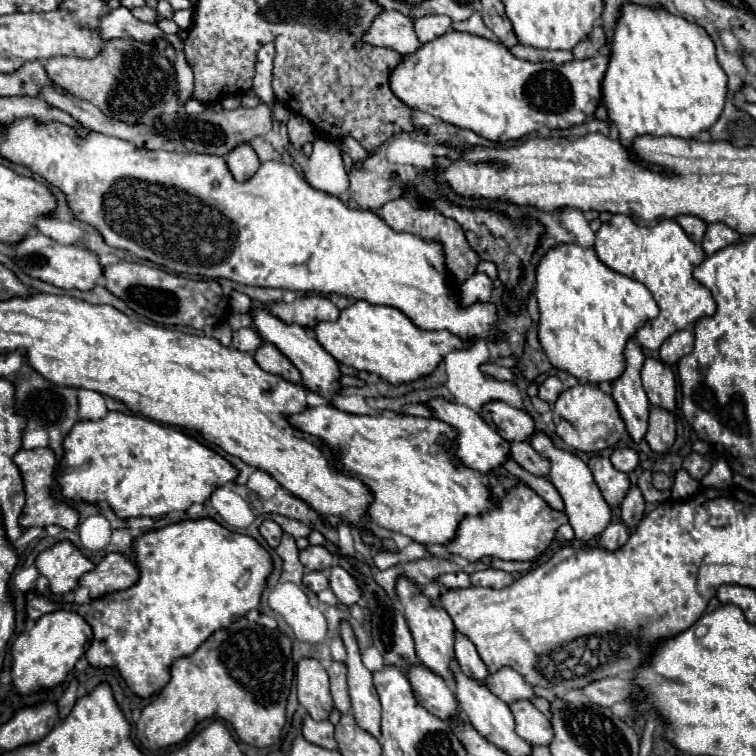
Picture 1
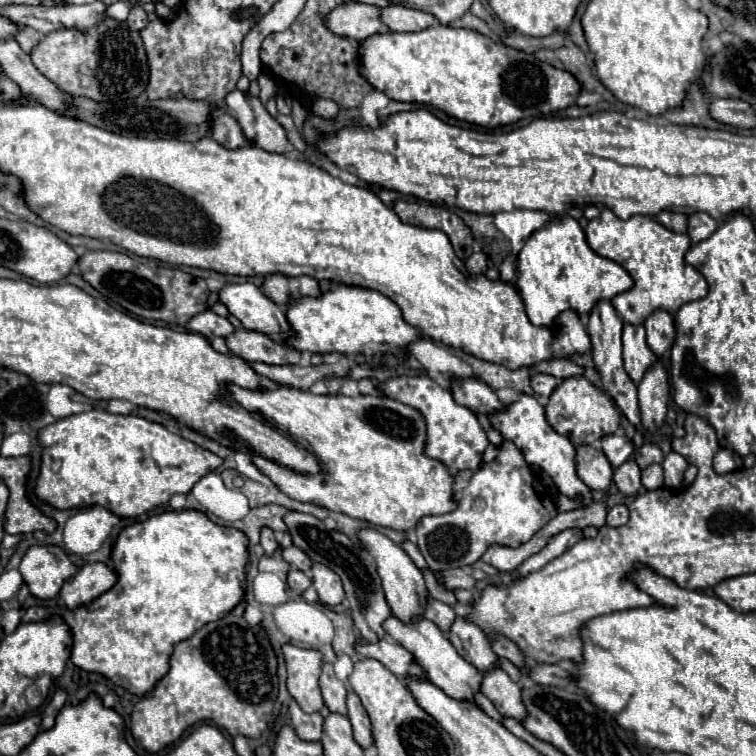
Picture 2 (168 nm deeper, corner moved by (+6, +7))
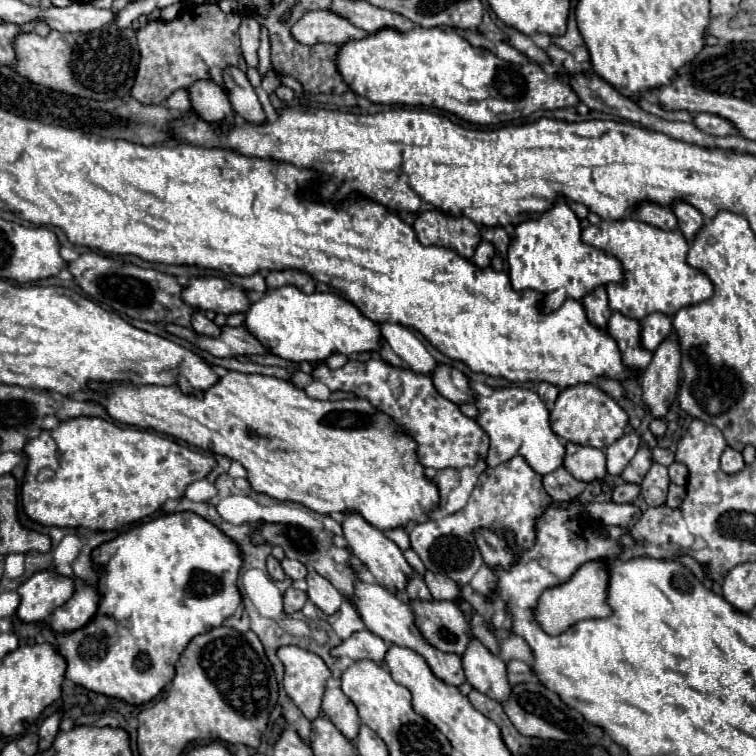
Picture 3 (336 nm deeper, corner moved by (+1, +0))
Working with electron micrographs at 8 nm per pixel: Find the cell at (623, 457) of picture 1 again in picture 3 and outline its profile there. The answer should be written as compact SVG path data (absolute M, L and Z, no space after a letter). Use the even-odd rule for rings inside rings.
M629 432L623 438L619 438L615 444L605 448L607 472L613 474L613 476L619 476L623 472L623 468L635 456L635 452L639 450L639 444L641 444L641 438L637 436L637 432Z

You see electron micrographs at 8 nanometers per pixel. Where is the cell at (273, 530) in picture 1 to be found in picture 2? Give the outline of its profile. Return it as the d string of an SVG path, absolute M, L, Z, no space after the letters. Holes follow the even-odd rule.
M262 529L260 545L262 545L262 549L264 549L264 553L266 553L266 555L272 555L272 553L278 549L278 543L276 543L276 539L274 539L272 529Z

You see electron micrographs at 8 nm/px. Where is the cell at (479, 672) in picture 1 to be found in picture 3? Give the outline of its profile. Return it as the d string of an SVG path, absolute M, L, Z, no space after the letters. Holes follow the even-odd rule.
M413 574L413 578L409 580L405 592L407 592L409 600L425 600L425 602L431 600L431 592L429 592L427 584L417 574Z

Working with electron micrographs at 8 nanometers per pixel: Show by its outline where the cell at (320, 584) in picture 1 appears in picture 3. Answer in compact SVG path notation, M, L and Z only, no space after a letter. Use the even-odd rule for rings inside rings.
M289 588L289 590L285 592L285 612L287 612L287 614L301 610L305 602L307 602L307 592L297 590L297 588Z

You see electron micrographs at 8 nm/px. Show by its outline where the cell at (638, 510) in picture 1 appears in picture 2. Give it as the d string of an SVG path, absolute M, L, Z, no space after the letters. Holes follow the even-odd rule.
M630 459L624 465L620 465L618 469L614 469L614 483L618 485L620 493L624 493L624 495L638 493L642 483L640 483L640 467L636 465L634 459Z

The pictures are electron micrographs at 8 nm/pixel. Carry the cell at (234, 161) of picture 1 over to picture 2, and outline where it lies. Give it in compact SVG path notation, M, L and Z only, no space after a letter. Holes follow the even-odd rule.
M216 105L216 113L212 113L212 133L208 133L208 137L224 145L226 149L238 149L246 143L238 121L232 117L232 113L226 107L218 107L218 105Z

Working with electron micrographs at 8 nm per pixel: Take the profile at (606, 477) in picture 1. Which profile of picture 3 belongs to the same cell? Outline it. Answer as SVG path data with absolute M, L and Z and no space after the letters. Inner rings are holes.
M567 444L563 466L581 482L601 482L607 476L605 454L593 446Z

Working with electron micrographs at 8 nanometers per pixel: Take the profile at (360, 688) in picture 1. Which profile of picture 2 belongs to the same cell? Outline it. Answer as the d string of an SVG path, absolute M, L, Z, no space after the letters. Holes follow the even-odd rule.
M354 691L348 693L348 719L350 719L352 729L354 729L354 741L362 749L368 749L374 743L374 739L372 739L372 725L370 725L366 709L360 703L360 697Z

